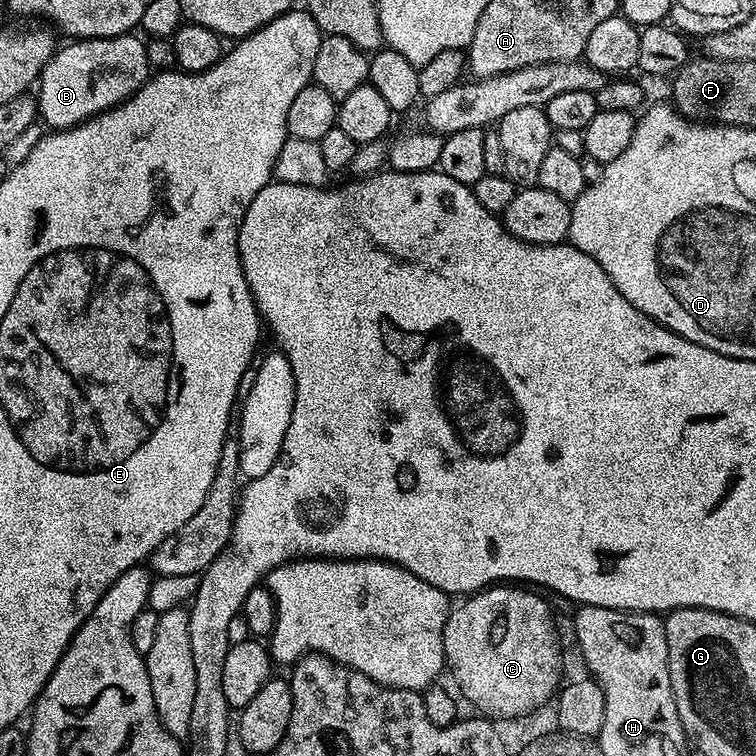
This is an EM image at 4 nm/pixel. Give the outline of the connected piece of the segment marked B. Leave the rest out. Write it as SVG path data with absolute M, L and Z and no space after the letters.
M121 37L73 39L68 45L57 47L40 72L34 95L38 116L52 130L72 128L89 116L105 112L115 104L129 100L143 86L150 75L150 65L144 54L120 56Z

